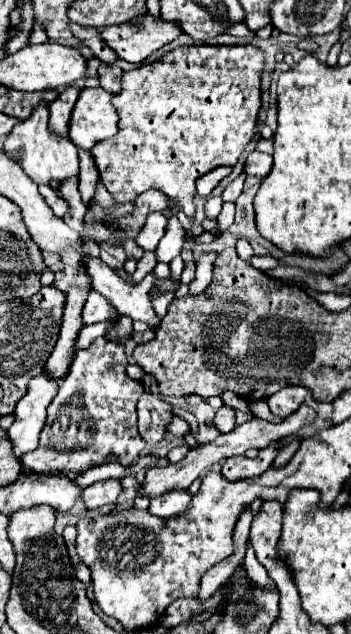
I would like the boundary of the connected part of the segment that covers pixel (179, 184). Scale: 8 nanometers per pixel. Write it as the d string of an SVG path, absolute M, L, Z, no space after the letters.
M181 46L163 58L123 74L123 92L113 96L113 106L121 116L119 132L91 148L101 182L117 202L133 202L141 192L155 188L171 198L173 210L185 210L193 220L195 180L217 166L235 166L245 146L255 136L261 108L263 50L245 46Z

